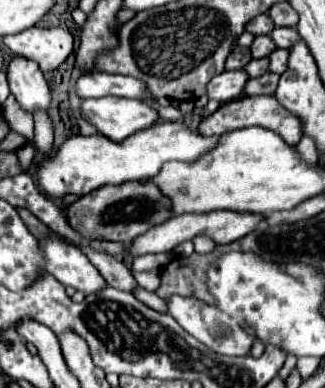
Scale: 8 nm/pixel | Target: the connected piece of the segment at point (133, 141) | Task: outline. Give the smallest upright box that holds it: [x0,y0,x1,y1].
[36,121,218,197]

